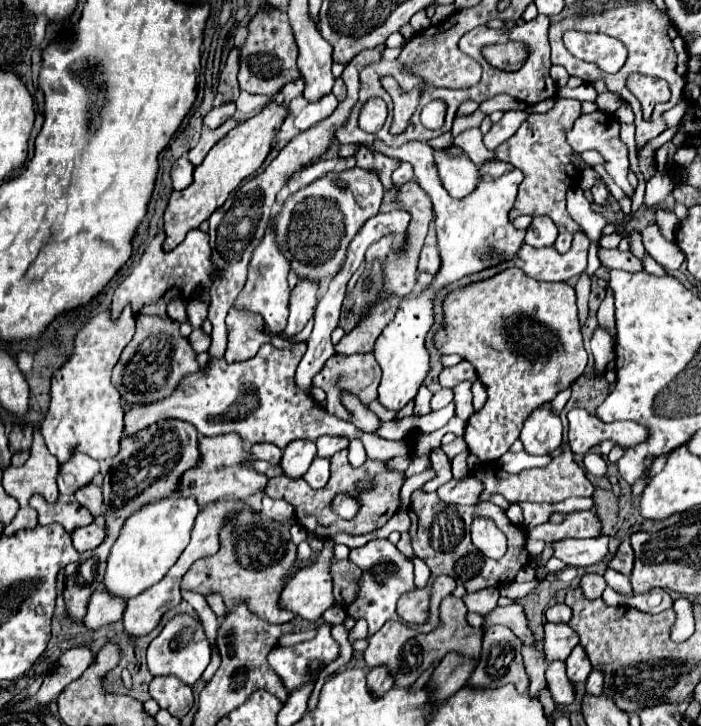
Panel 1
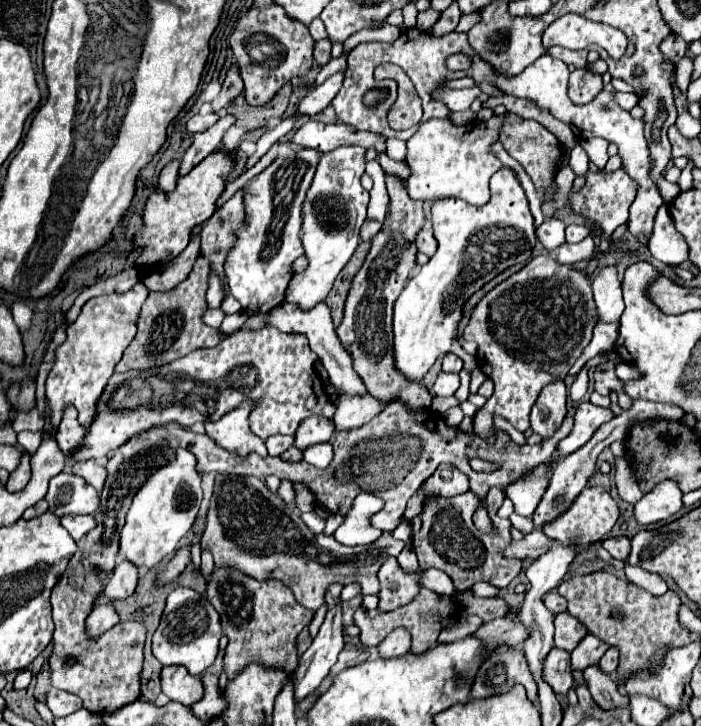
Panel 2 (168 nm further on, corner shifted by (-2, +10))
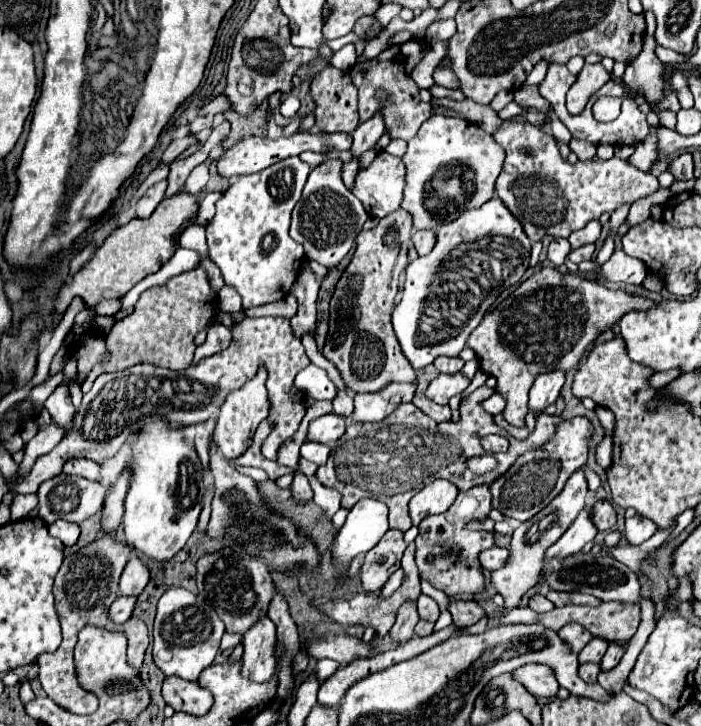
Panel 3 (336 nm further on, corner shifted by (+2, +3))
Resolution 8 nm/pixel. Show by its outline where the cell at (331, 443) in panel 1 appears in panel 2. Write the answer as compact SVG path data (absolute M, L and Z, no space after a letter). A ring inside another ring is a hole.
M363 395L363 397L341 397L337 411L333 415L333 425L335 431L353 431L359 429L361 425L369 423L375 415L383 411L385 405L381 405L375 397Z

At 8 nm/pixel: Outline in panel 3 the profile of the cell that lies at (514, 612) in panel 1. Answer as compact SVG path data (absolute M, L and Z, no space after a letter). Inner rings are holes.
M451 598L449 612L453 616L455 626L471 626L481 620L485 610L475 600L463 600L463 598Z

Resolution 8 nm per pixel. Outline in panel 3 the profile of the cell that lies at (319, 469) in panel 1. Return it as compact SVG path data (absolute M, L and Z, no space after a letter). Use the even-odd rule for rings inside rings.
M305 442L305 444L301 446L301 456L303 456L303 458L307 458L307 460L311 460L311 462L315 462L315 464L319 464L319 466L327 462L329 452L331 452L331 448L329 448L327 444Z

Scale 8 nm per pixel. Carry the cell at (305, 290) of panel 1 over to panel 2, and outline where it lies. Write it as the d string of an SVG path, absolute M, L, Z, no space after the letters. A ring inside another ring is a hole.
M353 145L339 147L331 153L321 155L315 179L303 203L301 241L309 265L303 273L293 275L287 287L287 297L285 297L287 303L301 305L301 309L313 309L317 303L325 301L327 293L333 287L335 277L357 249L359 229L365 221L365 209L369 203L369 193L361 187L361 175L365 173L363 157L365 157L365 149Z

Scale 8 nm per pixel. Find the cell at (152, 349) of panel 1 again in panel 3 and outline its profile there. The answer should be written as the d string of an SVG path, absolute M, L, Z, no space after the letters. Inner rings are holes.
M195 268L189 272L183 272L179 276L169 278L161 286L153 286L145 290L135 306L135 312L127 316L125 320L113 324L105 346L109 360L97 364L93 372L87 376L81 386L82 392L89 392L95 378L103 372L117 372L125 370L133 364L149 362L161 368L169 370L185 370L193 362L195 352L195 336L199 330L207 326L211 318L215 318L215 298L217 292L211 288L205 268Z

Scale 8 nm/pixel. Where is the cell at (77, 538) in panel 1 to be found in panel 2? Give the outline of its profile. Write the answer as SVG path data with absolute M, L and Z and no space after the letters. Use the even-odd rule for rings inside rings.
M65 515L61 517L61 525L69 531L75 541L81 541L81 537L87 535L97 523L93 515Z

